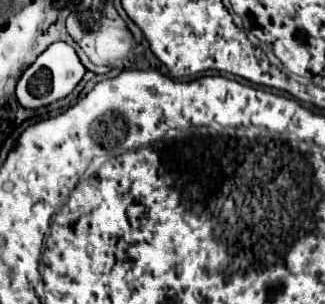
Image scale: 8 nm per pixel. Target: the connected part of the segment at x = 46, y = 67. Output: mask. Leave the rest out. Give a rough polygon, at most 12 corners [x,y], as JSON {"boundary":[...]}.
{"boundary":[[68,42],[50,44],[22,74],[24,108],[68,96],[86,68]]}

